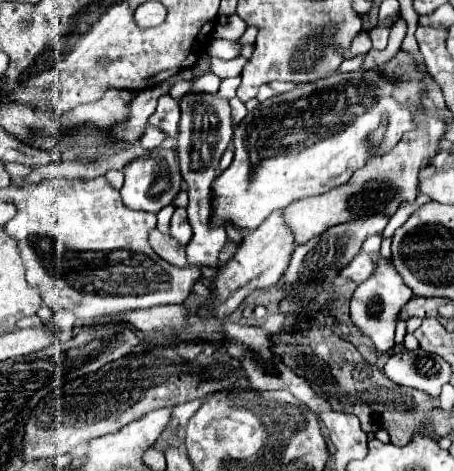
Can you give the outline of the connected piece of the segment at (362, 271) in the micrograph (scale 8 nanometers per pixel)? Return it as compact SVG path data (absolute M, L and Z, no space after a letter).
M360 252L348 266L344 266L344 270L340 270L340 276L350 278L350 280L360 284L372 276L372 270L374 270L372 256L366 252Z

